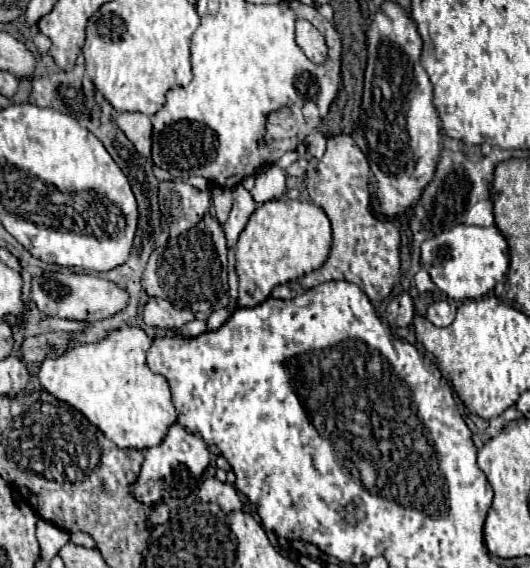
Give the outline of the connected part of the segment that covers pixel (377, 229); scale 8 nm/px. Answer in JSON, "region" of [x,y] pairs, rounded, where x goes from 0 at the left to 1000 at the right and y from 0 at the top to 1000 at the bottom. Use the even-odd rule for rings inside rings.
{"region":[[[630,238],[619,245],[619,262],[608,280],[581,283],[581,340],[604,361],[626,393],[626,442],[615,463],[570,488],[566,502],[589,509],[615,495],[657,495],[675,502],[698,530],[721,530],[736,519],[755,481],[755,410],[751,403],[702,368],[694,333],[698,290],[672,248],[660,238]]]}

